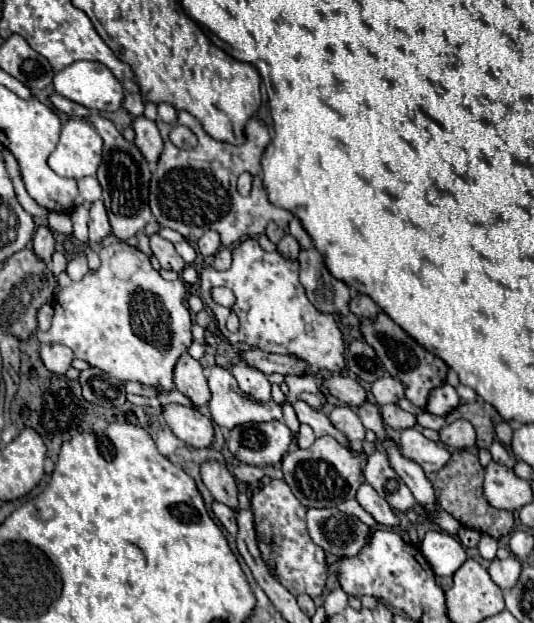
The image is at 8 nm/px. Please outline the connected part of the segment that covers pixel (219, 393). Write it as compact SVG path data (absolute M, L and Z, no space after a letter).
M222 366L210 368L208 386L212 392L208 410L212 420L222 428L232 430L234 426L248 422L280 421L283 418L283 405L272 400L268 403L256 402L250 396L244 396L230 370Z

